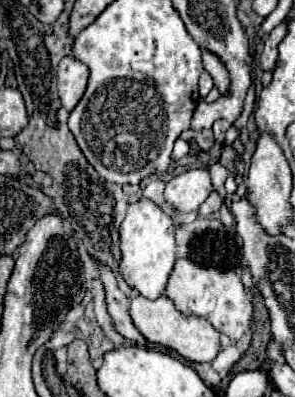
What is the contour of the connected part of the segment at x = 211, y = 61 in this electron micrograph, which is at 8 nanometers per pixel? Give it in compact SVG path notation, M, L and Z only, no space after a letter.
M210 50L202 52L202 62L204 62L206 72L210 72L210 76L214 78L214 84L220 88L220 94L224 94L228 90L228 70L224 62Z

